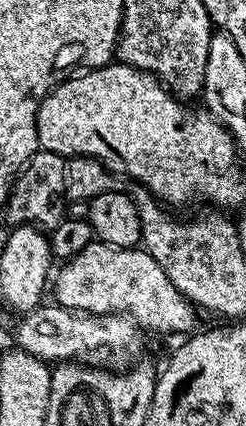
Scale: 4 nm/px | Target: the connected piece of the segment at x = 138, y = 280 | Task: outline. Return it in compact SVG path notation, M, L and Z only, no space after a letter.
M94 239L62 265L65 266L58 273L56 270L51 285L51 293L53 289L57 296L54 297L56 304L84 313L119 313L133 318L145 331L154 329L157 333L180 335L194 332L193 302L175 287L175 283L171 283L171 279L167 279L167 271L163 271L144 248L120 249Z

